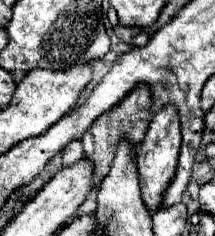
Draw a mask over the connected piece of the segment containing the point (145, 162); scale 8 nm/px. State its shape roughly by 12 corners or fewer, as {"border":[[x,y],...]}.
{"border":[[154,114],[136,166],[144,204],[156,210],[174,178],[180,118]]}

